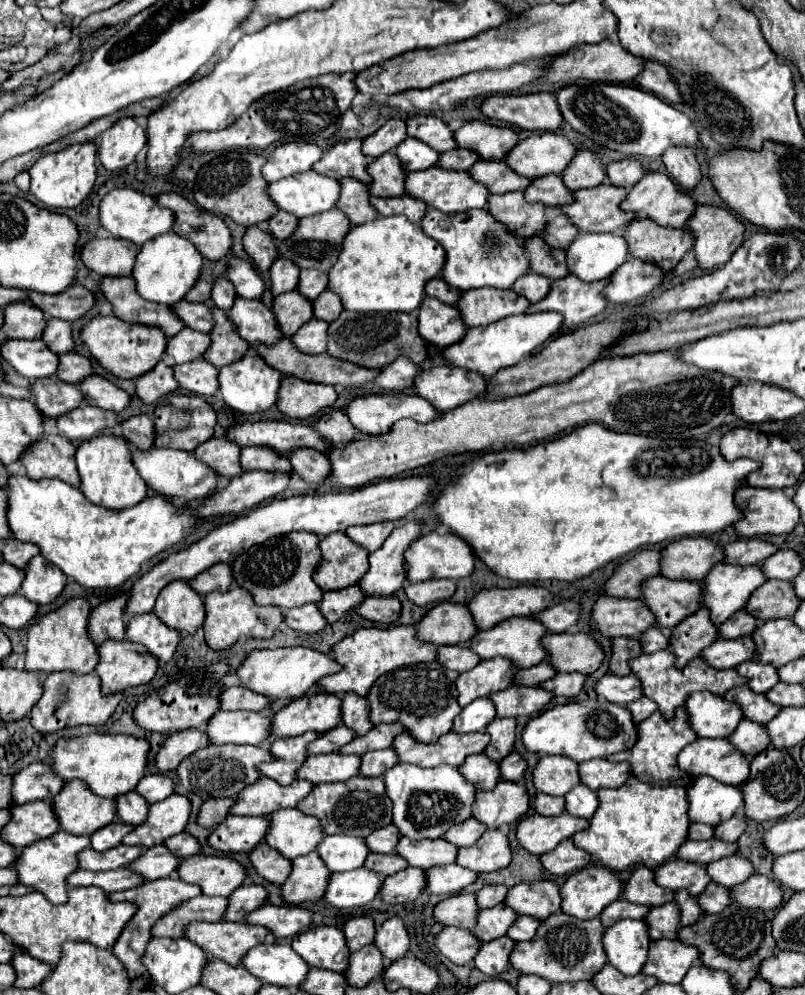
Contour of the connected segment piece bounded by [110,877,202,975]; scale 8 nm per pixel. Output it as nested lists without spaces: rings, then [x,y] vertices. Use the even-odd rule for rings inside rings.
[[[168,877],[168,879],[154,879],[154,881],[146,881],[144,885],[138,885],[134,889],[126,889],[126,891],[120,891],[120,893],[110,893],[110,899],[112,901],[132,901],[138,905],[138,913],[136,917],[124,927],[124,933],[122,937],[116,941],[116,945],[112,947],[112,953],[126,965],[128,973],[148,973],[146,967],[142,965],[142,955],[146,951],[146,945],[148,941],[152,939],[152,927],[154,923],[164,917],[166,913],[170,913],[172,909],[176,909],[180,903],[192,899],[192,897],[198,897],[202,895],[200,887],[198,885],[192,885],[192,883],[186,883],[178,877]]]

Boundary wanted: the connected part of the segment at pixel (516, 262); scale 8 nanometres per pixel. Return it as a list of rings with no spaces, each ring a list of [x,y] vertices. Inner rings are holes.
[[[430,209],[422,219],[422,229],[436,239],[446,251],[442,279],[462,291],[478,287],[512,289],[514,281],[530,271],[530,261],[524,251],[524,239],[516,237],[504,223],[496,221],[484,209],[464,213],[442,213]]]

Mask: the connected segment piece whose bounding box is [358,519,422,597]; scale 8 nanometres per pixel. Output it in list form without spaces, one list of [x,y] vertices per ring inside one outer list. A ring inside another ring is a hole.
[[[410,519],[404,527],[394,529],[380,549],[368,555],[368,571],[358,581],[358,587],[366,597],[380,593],[392,595],[402,587],[404,561],[400,561],[400,557],[404,555],[404,549],[408,549],[408,545],[420,537],[420,531],[420,523]]]

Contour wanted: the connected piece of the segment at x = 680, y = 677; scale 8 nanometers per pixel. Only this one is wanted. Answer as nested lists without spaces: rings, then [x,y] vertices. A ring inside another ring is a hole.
[[[668,649],[660,651],[660,653],[652,653],[652,655],[642,653],[642,657],[636,657],[630,661],[630,667],[632,667],[634,675],[642,681],[644,695],[658,703],[658,709],[660,709],[660,713],[664,713],[664,717],[674,717],[676,707],[684,705],[684,701],[696,691],[712,691],[716,695],[726,695],[732,687],[744,685],[748,681],[736,669],[718,671],[718,669],[710,667],[704,659],[696,659],[694,665],[686,665],[684,669],[678,669],[674,653]]]

